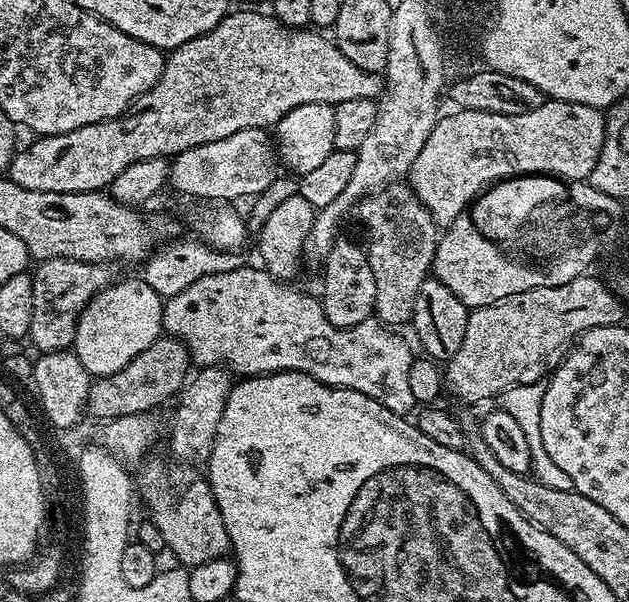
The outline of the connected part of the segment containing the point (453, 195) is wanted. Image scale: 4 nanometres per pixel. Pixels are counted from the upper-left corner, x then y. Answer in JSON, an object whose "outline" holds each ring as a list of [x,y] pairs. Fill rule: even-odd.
{"outline":[[[546,100],[543,105],[533,110],[525,110],[522,114],[511,116],[460,108],[452,112],[454,114],[449,114],[446,118],[445,115],[438,117],[435,128],[431,128],[431,136],[427,136],[427,144],[423,144],[419,156],[415,156],[413,166],[407,175],[407,181],[412,186],[415,196],[425,205],[427,212],[441,228],[466,213],[482,191],[488,190],[494,183],[505,178],[543,174],[562,180],[588,179],[591,168],[595,168],[595,160],[599,160],[599,152],[606,140],[604,113],[587,104]]]}

